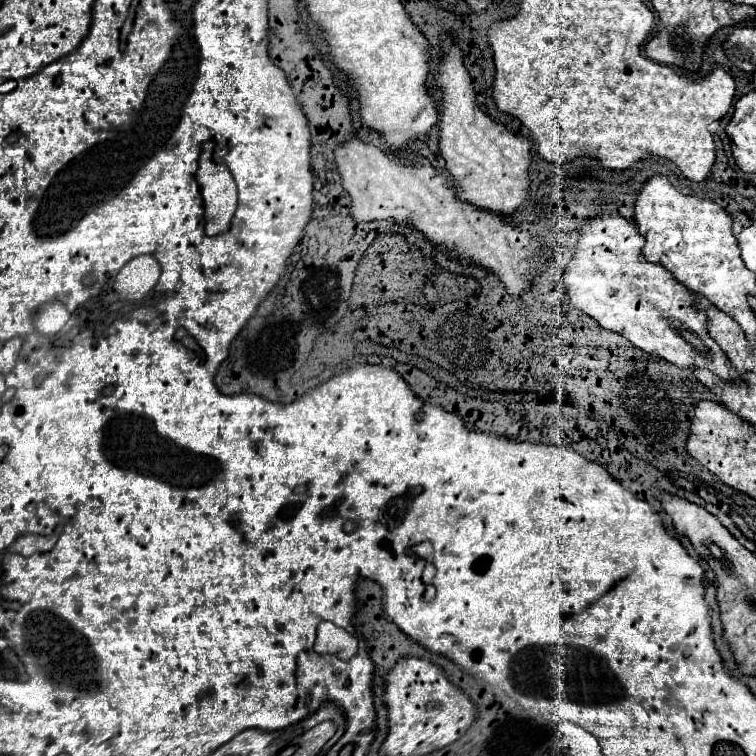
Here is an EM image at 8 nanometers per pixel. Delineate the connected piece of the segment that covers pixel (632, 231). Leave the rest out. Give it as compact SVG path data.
M598 216L582 224L578 244L562 282L570 294L570 304L592 316L602 328L622 334L646 354L660 356L678 368L706 368L722 382L736 380L734 368L724 350L708 334L708 318L696 308L690 290L678 284L660 264L650 264L642 256L644 238L634 222L622 216Z

